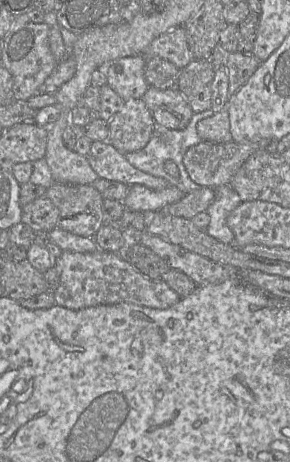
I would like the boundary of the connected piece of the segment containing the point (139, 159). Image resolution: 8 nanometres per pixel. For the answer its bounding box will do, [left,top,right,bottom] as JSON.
[124,109,214,194]

